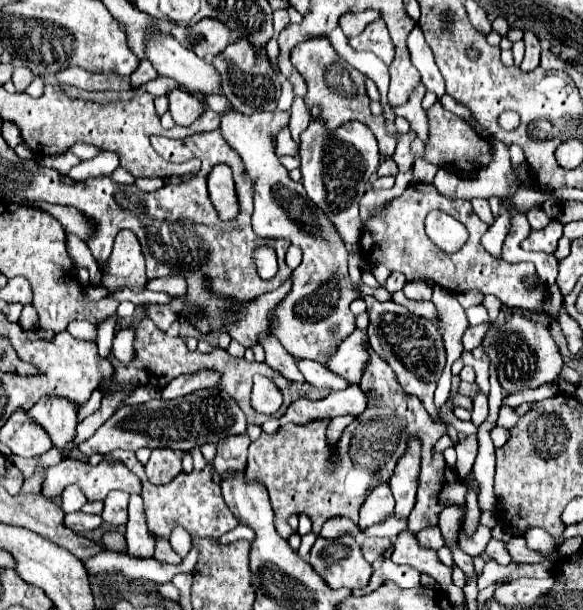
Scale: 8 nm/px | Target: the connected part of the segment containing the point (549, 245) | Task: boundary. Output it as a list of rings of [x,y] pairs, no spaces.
[[[552,221],[546,229],[542,231],[532,231],[524,241],[522,249],[526,251],[544,251],[544,253],[554,253],[558,247],[558,239],[562,237],[562,223]]]

